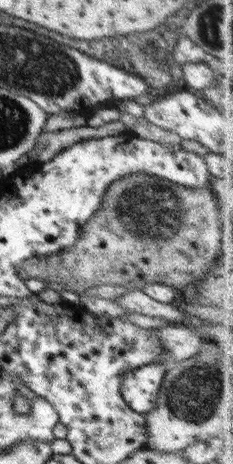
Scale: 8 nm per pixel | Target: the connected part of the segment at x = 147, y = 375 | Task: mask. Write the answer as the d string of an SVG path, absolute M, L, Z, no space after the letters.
M158 362L125 374L121 395L134 412L144 415L155 407L167 368L168 364Z

